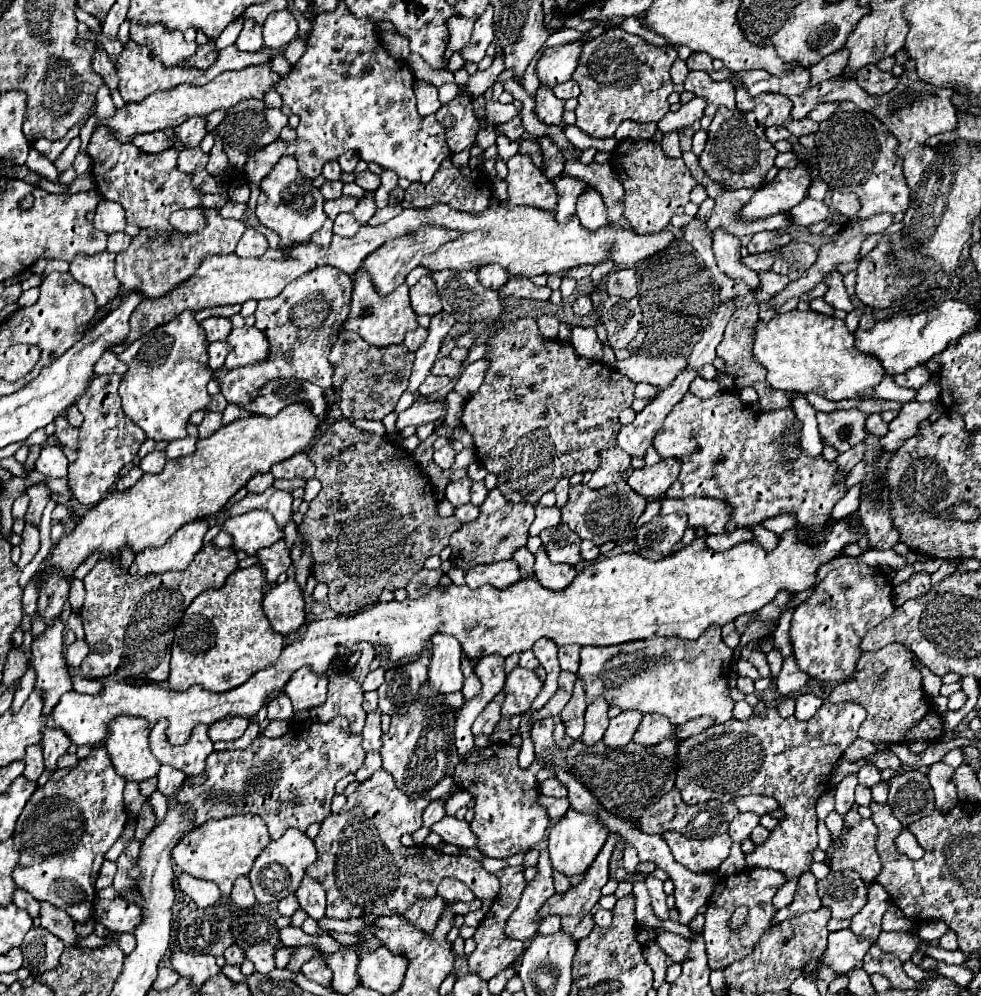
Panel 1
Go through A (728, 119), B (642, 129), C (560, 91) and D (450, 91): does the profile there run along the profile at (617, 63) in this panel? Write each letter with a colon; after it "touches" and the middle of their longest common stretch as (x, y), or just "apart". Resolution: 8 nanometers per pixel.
A: apart
B: touches (634, 121)
C: touches (577, 84)
D: apart

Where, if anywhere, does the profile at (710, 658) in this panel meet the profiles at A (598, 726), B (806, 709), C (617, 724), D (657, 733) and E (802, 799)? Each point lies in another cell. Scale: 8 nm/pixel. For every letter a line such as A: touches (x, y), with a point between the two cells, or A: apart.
A: touches (602, 697)
B: apart
C: touches (633, 709)
D: touches (679, 723)
E: touches (725, 721)

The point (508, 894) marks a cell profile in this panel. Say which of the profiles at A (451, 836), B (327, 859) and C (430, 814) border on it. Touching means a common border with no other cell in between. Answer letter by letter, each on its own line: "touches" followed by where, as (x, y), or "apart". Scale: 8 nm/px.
A: apart
B: touches (499, 887)
C: apart

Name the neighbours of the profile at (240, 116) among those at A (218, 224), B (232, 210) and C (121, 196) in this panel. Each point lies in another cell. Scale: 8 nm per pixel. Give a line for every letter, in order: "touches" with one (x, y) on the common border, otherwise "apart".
A: apart
B: apart
C: apart

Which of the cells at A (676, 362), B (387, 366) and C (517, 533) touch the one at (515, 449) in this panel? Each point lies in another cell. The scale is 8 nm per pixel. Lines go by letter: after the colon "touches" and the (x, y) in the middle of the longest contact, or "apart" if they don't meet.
A: touches (625, 375)
B: apart
C: touches (511, 501)

